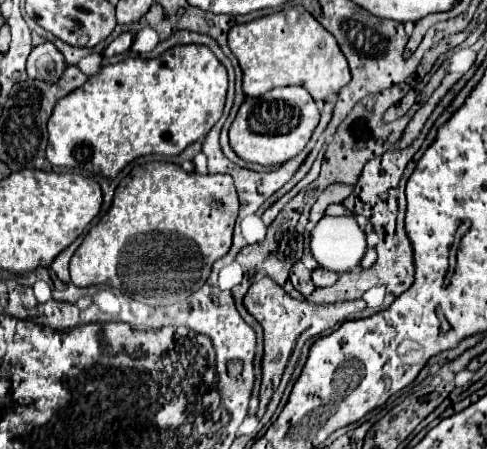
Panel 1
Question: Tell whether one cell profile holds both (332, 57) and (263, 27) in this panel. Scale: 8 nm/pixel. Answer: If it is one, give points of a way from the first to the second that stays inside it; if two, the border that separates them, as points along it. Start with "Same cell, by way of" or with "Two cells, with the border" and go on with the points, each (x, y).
Same cell, by way of (292, 40)

